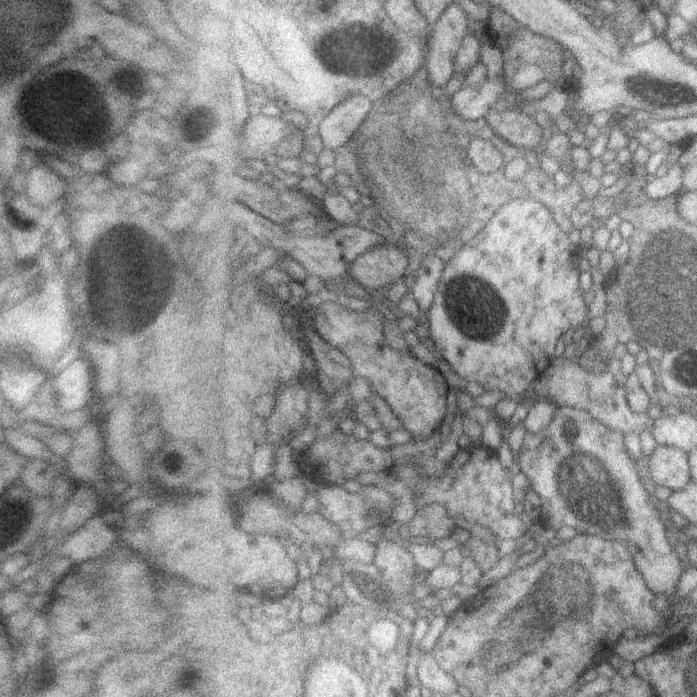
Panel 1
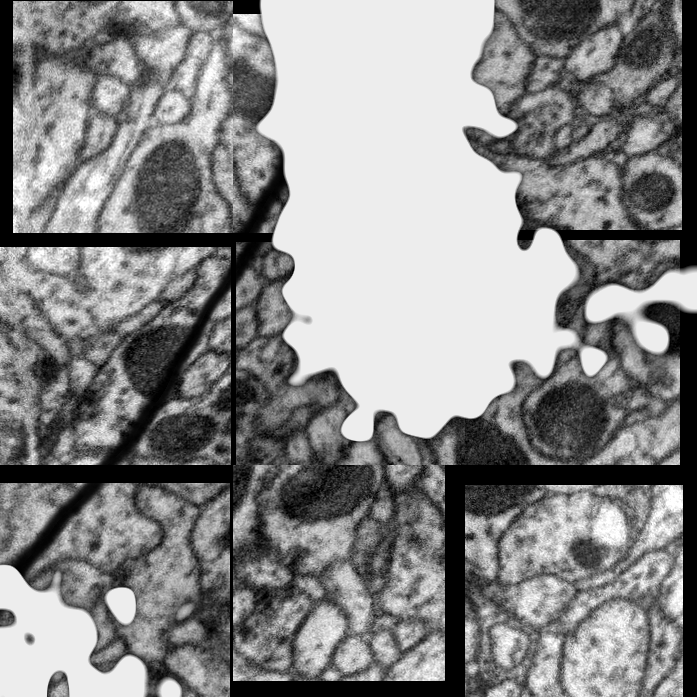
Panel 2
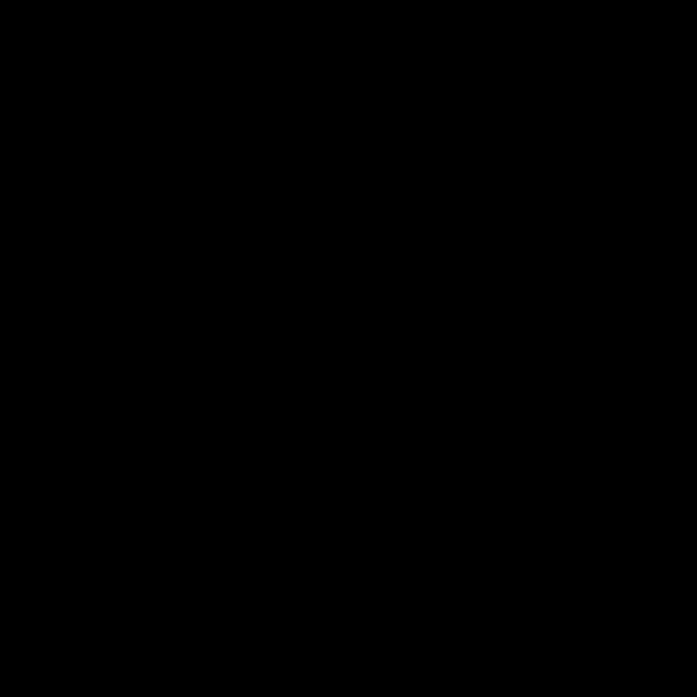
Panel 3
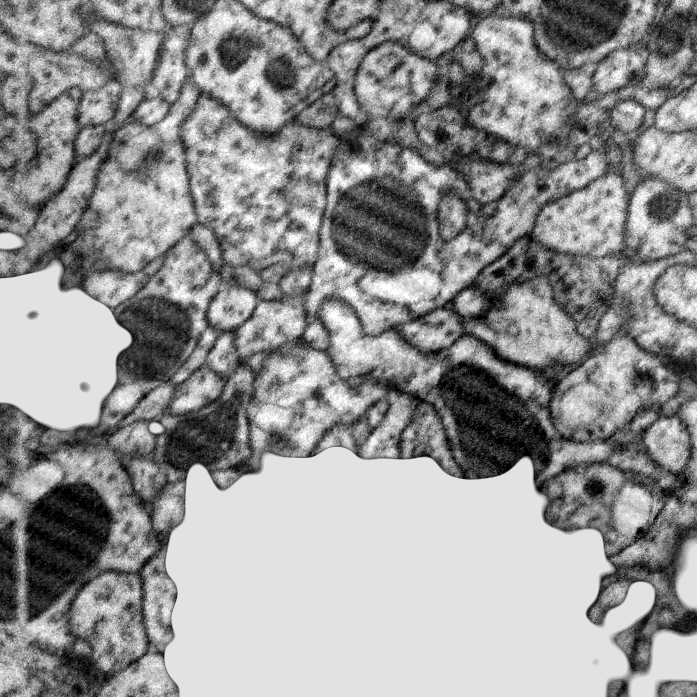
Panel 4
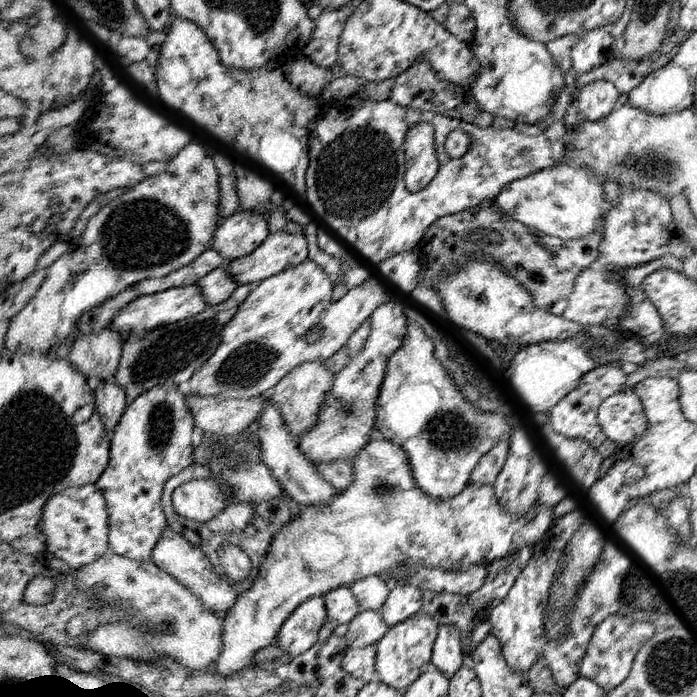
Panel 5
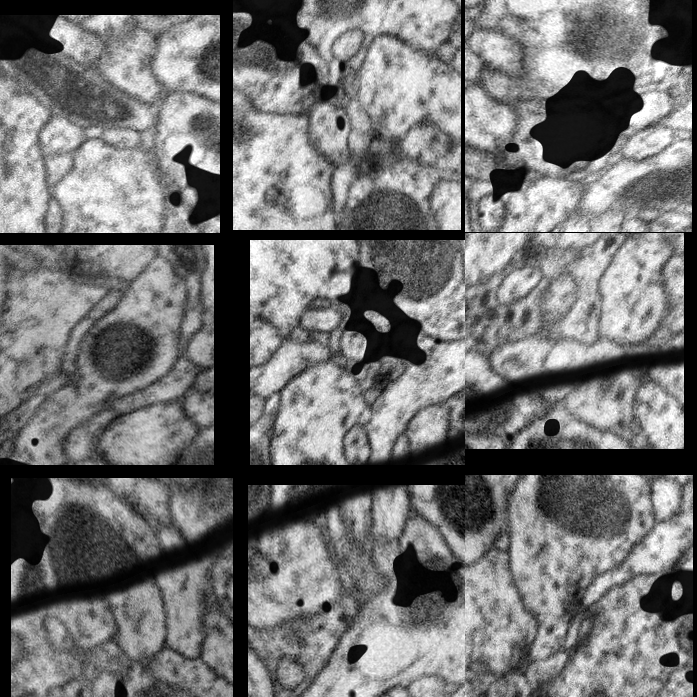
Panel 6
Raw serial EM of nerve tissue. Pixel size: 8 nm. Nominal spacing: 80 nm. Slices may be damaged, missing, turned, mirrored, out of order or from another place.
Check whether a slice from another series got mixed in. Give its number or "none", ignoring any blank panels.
1

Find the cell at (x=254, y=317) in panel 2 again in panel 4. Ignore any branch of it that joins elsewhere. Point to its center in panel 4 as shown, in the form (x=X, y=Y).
(x=224, y=359)

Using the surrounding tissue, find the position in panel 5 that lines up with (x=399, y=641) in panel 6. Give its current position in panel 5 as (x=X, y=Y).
(x=333, y=540)

